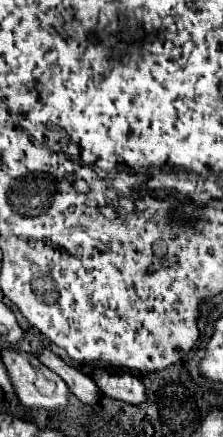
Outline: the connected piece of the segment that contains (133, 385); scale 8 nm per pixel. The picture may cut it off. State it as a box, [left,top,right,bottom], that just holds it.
[94,369,148,405]

